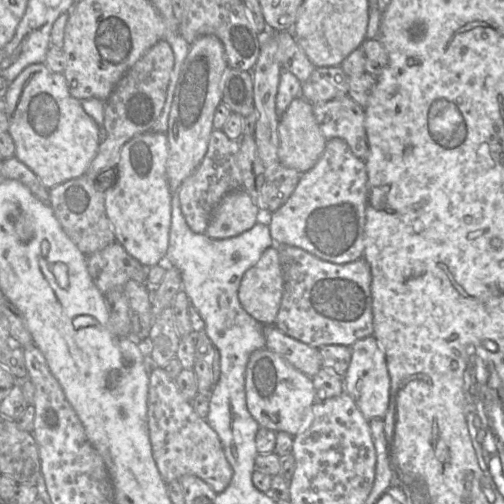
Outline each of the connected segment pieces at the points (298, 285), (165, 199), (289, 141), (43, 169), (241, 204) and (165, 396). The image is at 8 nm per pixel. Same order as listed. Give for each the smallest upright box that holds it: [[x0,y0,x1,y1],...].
[[275,245,373,349],[105,132,172,267],[279,95,327,174],[4,62,100,189],[205,189,261,239],[147,368,233,494]]

